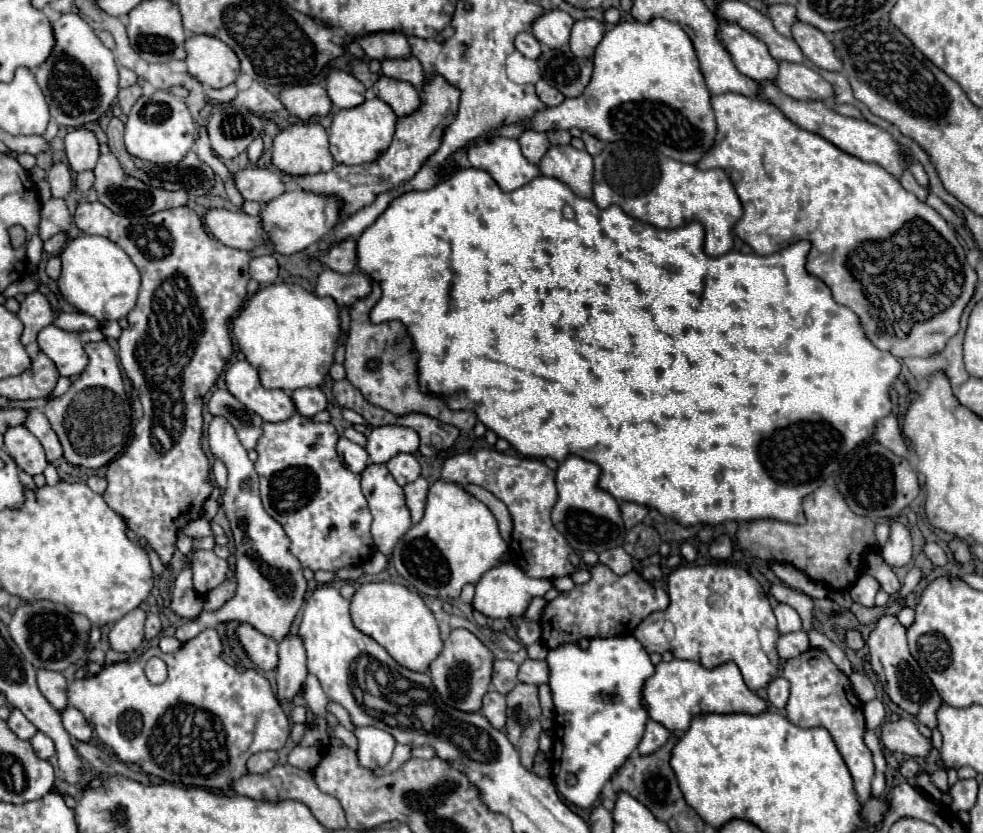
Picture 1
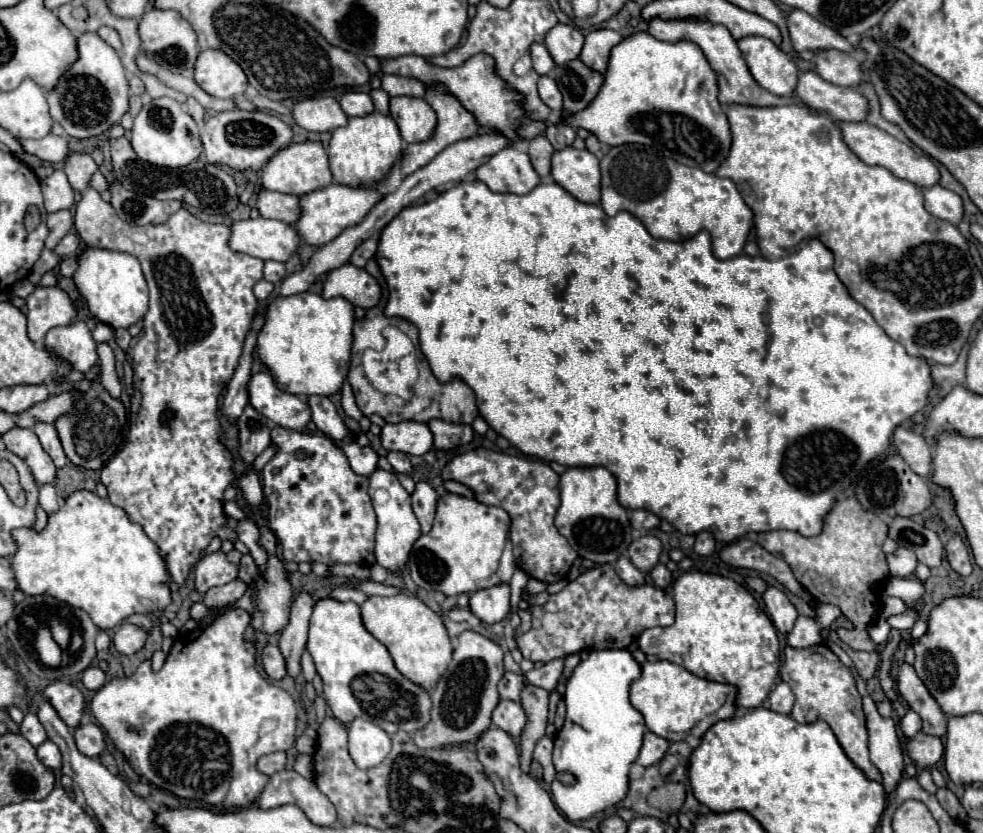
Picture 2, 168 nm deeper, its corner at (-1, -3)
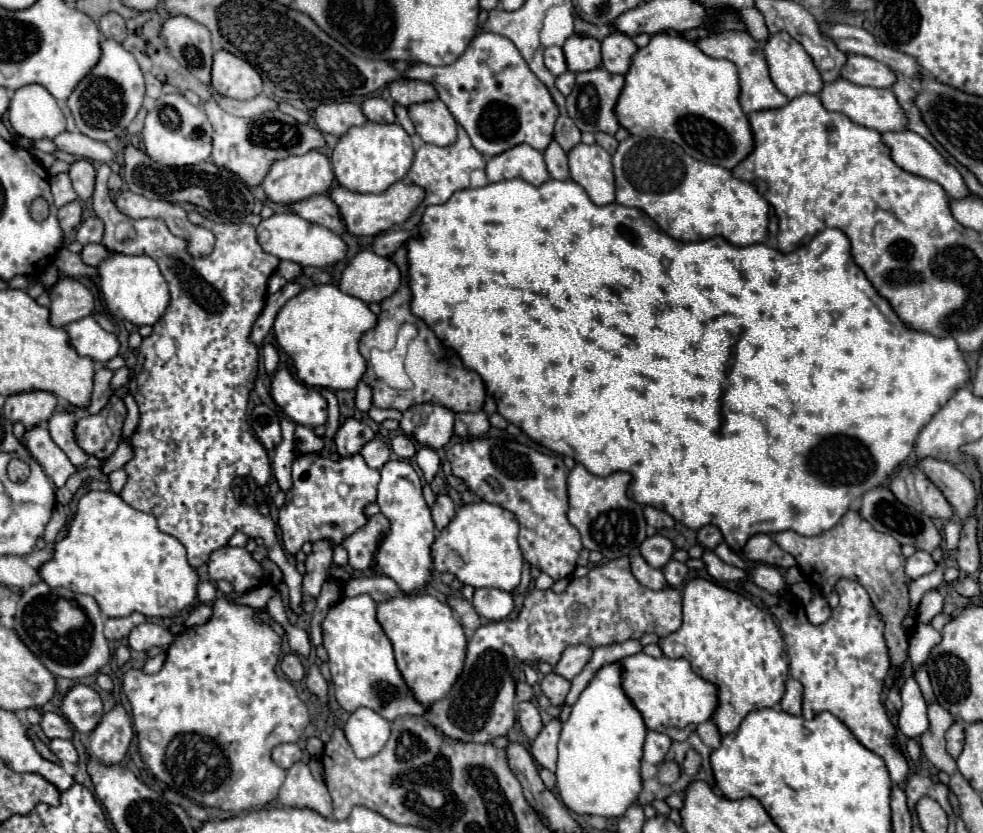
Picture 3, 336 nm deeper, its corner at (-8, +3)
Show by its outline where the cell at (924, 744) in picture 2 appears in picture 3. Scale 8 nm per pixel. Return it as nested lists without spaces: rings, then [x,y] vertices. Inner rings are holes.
[[[954,723],[946,733],[946,751],[956,759],[964,747],[964,725]]]

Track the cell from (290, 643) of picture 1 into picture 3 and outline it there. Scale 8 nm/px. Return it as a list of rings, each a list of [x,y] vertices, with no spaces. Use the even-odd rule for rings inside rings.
[[[318,541],[312,545],[312,553],[306,557],[306,573],[302,579],[302,603],[316,599],[324,581],[328,579],[328,567],[332,565],[332,545]]]

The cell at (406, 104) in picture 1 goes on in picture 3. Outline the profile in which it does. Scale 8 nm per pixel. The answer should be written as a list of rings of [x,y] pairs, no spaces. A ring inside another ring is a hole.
[[[424,101],[408,107],[408,115],[414,123],[416,135],[432,145],[450,145],[456,139],[456,119],[450,115],[448,107],[440,101]]]

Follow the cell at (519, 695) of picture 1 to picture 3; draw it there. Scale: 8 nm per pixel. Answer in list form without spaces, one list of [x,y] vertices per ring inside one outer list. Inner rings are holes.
[[[550,673],[550,675],[546,675],[546,677],[542,679],[540,687],[542,687],[542,693],[544,693],[544,695],[550,699],[550,703],[556,707],[556,705],[562,705],[562,703],[564,703],[566,693],[568,693],[568,689],[570,689],[570,681],[562,679],[562,677],[556,675],[556,673]]]

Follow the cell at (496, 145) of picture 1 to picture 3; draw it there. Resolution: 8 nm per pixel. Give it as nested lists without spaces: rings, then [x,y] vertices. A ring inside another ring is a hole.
[[[516,145],[488,159],[486,177],[490,183],[506,179],[524,179],[530,185],[542,185],[544,181],[548,181],[548,171],[540,151],[530,145]]]

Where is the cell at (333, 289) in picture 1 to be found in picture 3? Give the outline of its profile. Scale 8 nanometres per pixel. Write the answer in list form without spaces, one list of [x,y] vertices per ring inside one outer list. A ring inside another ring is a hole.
[[[370,249],[360,251],[342,271],[340,289],[366,303],[380,303],[400,285],[400,273],[388,257],[378,257]]]

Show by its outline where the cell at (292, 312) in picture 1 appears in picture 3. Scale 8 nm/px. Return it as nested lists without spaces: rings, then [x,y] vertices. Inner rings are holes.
[[[314,285],[286,301],[274,321],[274,337],[302,383],[332,391],[356,389],[366,371],[366,359],[358,351],[358,341],[374,325],[376,315],[364,301],[342,293],[336,285]]]

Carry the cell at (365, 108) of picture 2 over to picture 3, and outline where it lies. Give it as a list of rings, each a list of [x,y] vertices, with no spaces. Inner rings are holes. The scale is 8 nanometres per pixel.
[[[370,97],[362,103],[362,113],[376,123],[394,123],[394,111],[382,97]]]

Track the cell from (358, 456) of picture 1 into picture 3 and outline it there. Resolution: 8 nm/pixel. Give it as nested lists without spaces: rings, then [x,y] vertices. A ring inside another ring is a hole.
[[[372,439],[362,447],[360,455],[364,457],[368,467],[380,469],[390,459],[390,447],[382,439]]]

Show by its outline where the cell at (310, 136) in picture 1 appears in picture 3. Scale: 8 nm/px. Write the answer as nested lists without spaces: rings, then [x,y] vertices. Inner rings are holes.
[[[308,151],[304,155],[292,155],[286,159],[280,159],[272,165],[268,175],[262,181],[262,187],[274,203],[290,203],[300,201],[318,193],[326,193],[334,181],[334,171],[330,165],[330,159],[320,151]]]

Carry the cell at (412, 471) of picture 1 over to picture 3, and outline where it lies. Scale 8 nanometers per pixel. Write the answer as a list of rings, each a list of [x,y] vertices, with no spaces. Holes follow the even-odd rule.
[[[398,435],[392,439],[392,449],[400,459],[412,459],[416,455],[416,447],[414,441],[408,439],[406,435]]]

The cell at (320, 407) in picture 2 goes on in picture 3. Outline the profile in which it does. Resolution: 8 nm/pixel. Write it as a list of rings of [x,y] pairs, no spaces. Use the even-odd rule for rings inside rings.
[[[348,417],[336,431],[336,437],[334,437],[334,443],[338,447],[338,453],[342,457],[348,457],[348,455],[354,455],[362,449],[362,445],[366,445],[370,439],[374,437],[372,429],[352,417]]]

